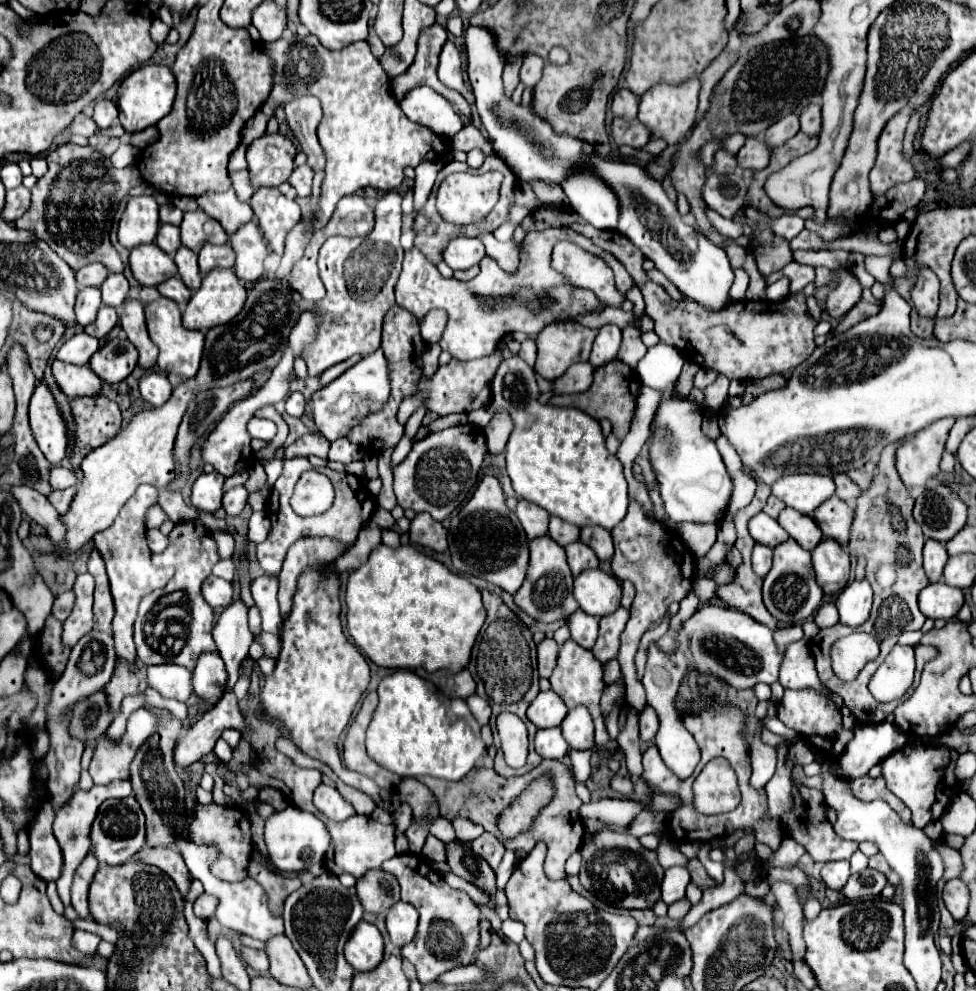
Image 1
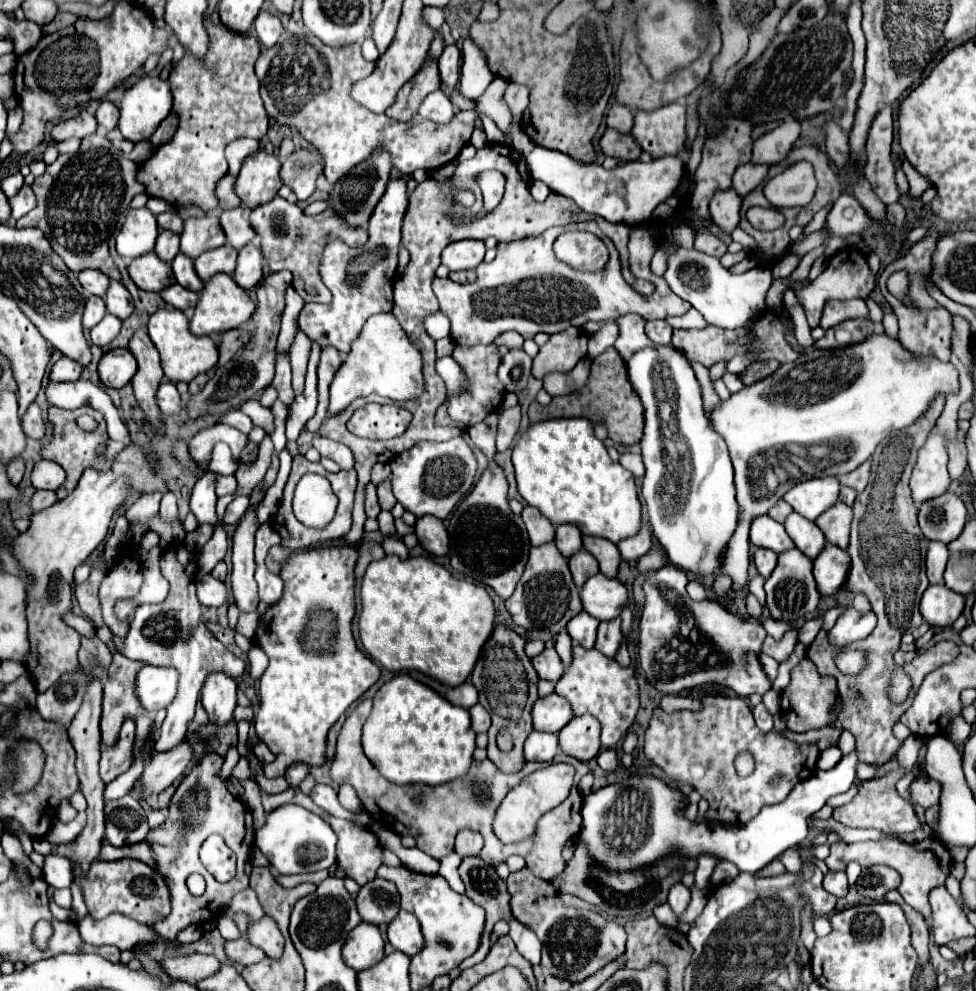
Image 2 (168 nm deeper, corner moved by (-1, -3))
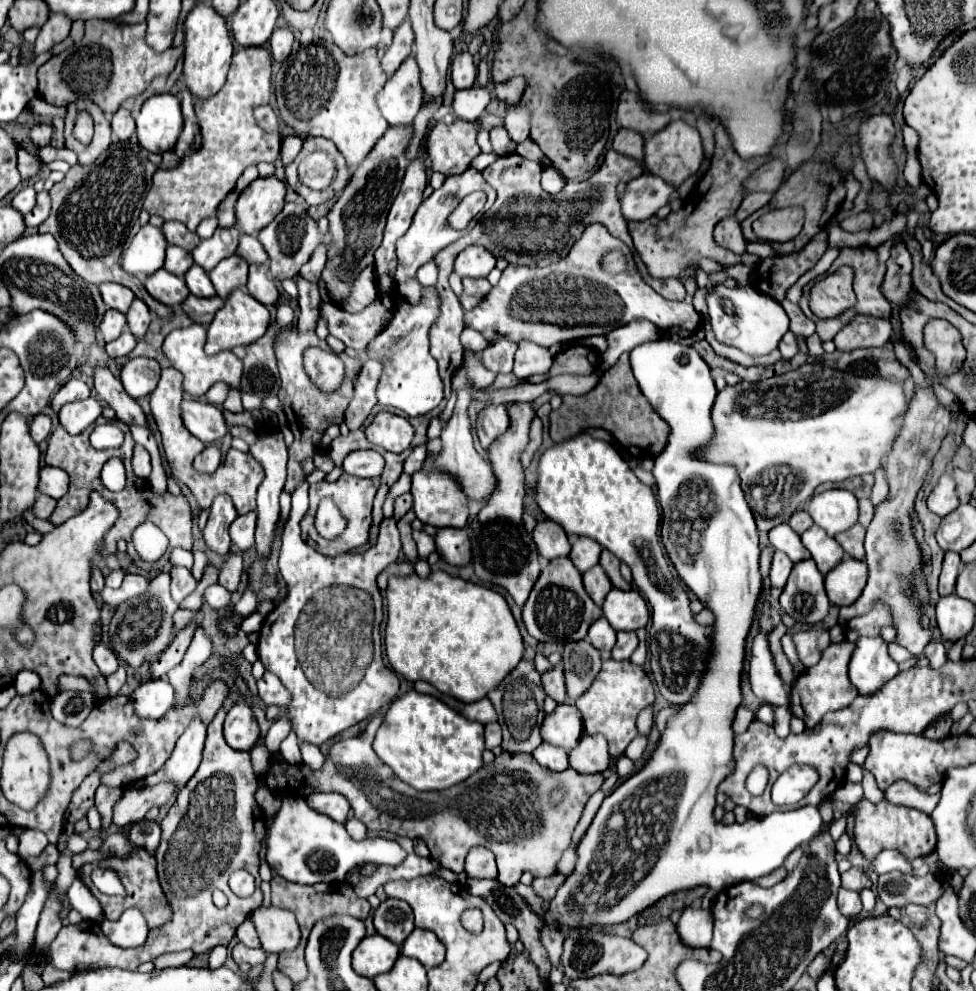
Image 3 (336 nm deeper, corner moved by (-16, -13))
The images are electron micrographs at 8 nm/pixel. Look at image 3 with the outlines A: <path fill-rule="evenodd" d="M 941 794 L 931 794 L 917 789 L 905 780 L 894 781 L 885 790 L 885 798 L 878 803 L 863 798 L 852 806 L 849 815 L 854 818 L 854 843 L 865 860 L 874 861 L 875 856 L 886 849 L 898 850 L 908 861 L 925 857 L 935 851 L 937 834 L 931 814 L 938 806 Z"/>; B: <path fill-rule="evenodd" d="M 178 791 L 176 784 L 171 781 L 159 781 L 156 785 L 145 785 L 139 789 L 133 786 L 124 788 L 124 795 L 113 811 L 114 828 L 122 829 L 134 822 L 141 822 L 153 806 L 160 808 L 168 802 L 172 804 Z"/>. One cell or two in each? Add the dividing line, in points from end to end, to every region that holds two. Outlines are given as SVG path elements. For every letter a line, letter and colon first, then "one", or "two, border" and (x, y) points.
A: two, border (885, 798), (893, 803), (920, 809), (930, 815)
B: one

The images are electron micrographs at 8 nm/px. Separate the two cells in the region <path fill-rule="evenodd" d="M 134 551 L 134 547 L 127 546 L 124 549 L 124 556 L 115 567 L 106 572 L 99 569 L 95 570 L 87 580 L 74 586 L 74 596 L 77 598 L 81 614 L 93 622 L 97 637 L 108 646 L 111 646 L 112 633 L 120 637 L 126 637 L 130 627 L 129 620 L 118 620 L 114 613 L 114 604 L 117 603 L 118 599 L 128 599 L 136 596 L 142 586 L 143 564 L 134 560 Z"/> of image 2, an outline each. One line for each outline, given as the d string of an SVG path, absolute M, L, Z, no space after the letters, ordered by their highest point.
M132 546L124 549L120 562L105 572L98 592L103 623L109 627L110 632L120 637L126 637L130 623L129 620L118 620L114 604L118 599L136 596L143 581L143 564L134 560L134 551Z
M95 570L84 582L74 586L74 596L77 598L80 612L84 617L93 622L96 627L97 637L104 644L111 646L112 632L102 620L101 606L98 599L98 592L101 582L105 578L103 570Z

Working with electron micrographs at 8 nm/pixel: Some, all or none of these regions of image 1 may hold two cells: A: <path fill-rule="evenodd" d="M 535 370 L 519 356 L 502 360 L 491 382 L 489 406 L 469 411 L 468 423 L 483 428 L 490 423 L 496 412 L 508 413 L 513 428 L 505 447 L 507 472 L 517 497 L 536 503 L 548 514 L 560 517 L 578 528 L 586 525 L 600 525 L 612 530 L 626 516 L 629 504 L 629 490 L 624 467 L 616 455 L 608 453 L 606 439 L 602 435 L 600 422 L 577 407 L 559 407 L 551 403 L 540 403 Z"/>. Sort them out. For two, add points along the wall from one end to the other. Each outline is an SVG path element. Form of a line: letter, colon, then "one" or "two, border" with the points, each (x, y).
A: one

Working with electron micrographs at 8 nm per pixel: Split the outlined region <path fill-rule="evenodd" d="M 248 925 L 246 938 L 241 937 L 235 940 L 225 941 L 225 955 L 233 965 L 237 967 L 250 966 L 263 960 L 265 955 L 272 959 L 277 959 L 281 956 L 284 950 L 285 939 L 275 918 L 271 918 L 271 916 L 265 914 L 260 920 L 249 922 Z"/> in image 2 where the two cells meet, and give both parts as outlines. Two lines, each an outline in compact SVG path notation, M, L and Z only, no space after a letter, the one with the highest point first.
M265 914L260 920L249 922L248 925L246 940L250 944L261 948L261 951L272 959L281 956L285 939L275 918Z
M237 938L235 940L226 940L224 944L225 955L229 961L237 967L250 966L263 960L265 955L261 948L250 944L246 938Z

